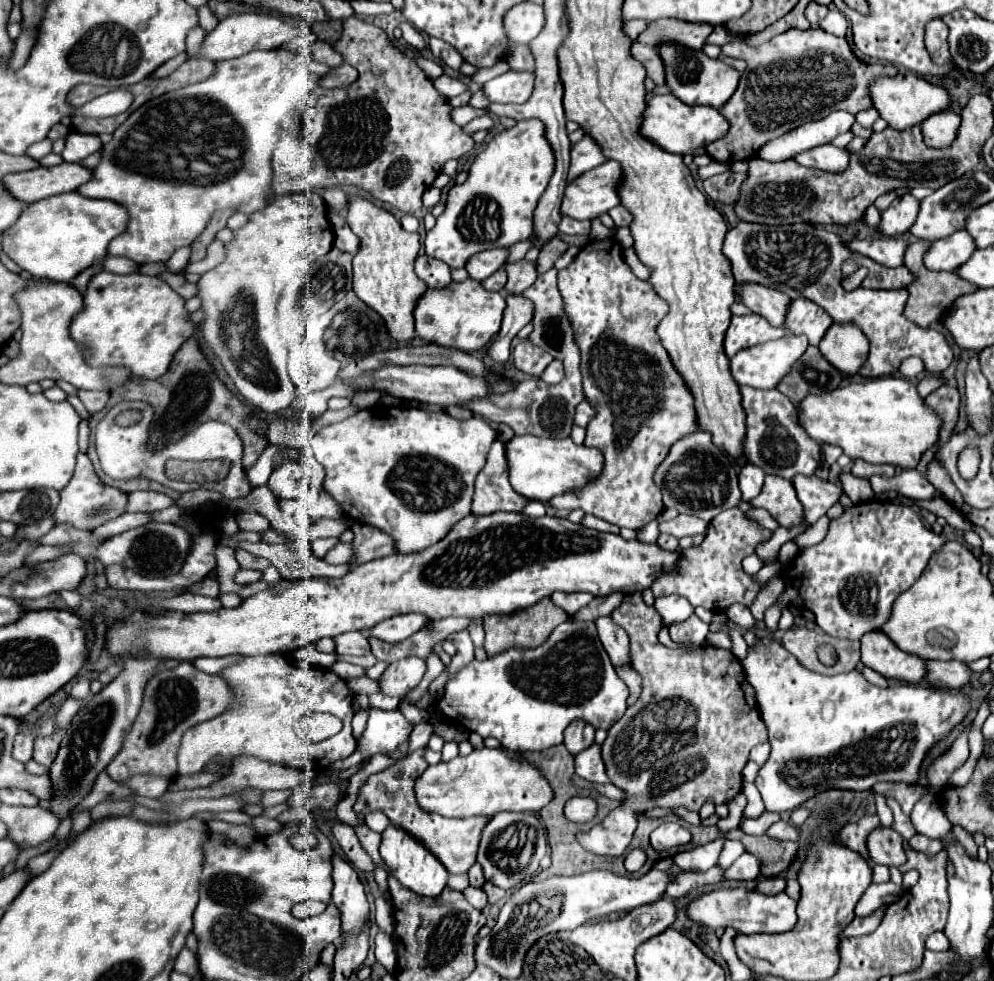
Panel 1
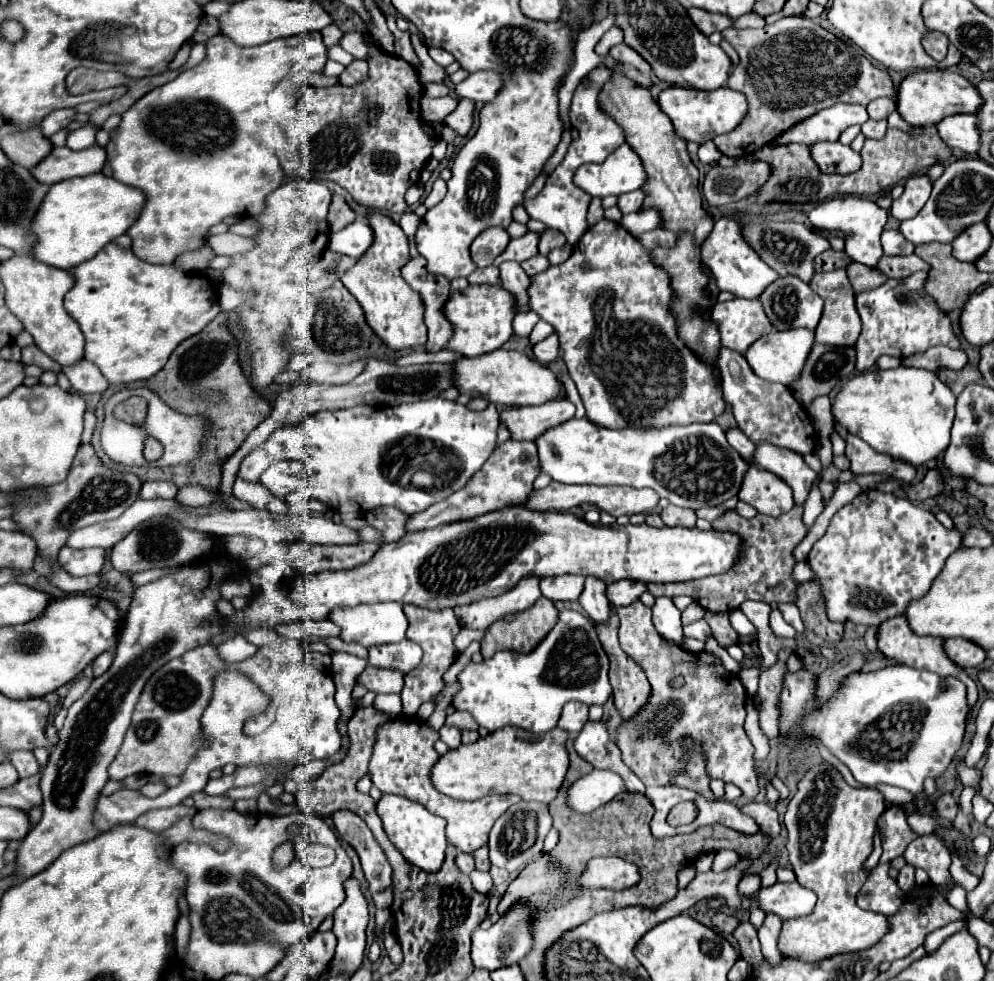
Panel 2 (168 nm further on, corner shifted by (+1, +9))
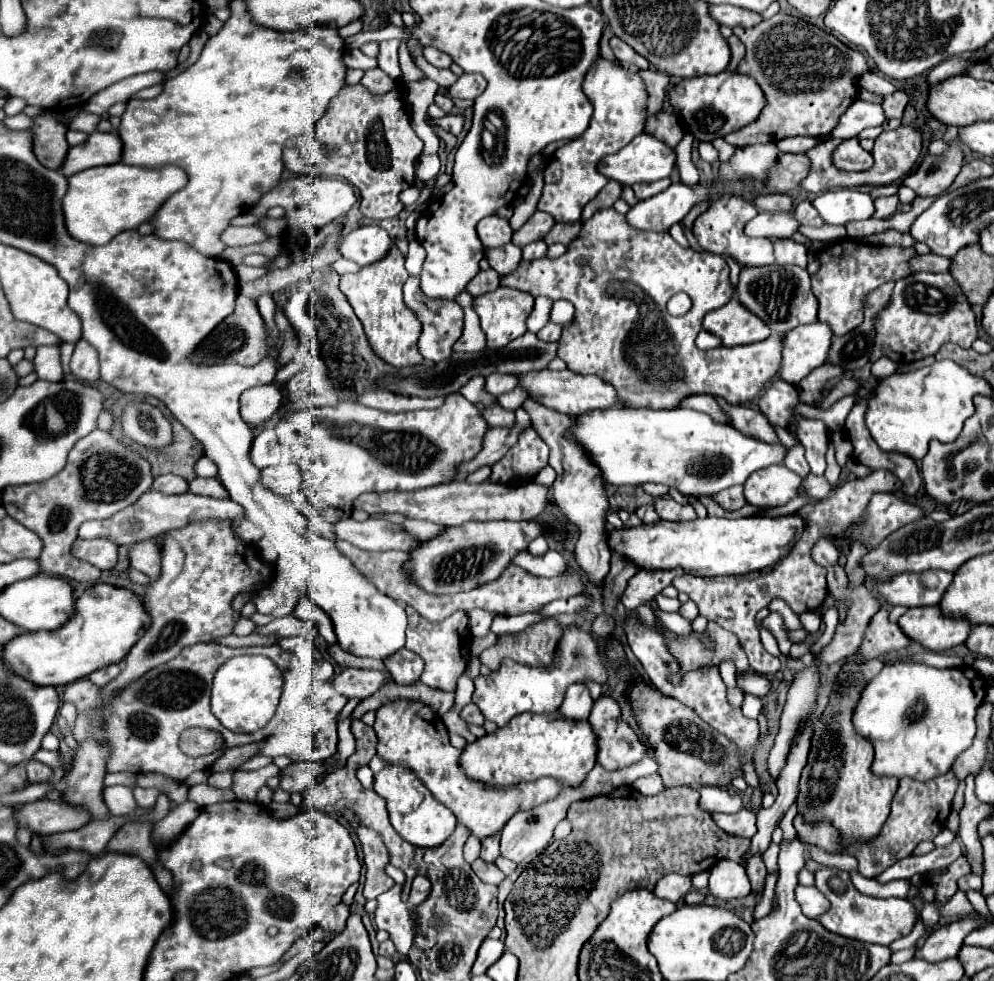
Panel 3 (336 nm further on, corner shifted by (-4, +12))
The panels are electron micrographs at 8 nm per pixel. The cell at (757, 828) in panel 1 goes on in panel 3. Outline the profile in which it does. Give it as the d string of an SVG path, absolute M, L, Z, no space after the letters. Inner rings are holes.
M741 809L739 813L725 815L725 813L711 813L713 821L727 833L739 835L739 837L753 837L757 833L755 827L755 813L749 809Z

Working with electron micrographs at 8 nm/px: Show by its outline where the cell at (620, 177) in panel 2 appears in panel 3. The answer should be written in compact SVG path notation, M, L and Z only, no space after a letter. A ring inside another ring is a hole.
M641 133L637 135L629 145L625 145L619 153L605 157L599 163L599 171L603 175L607 175L613 181L619 181L623 185L633 185L633 183L651 183L651 181L659 181L663 177L669 177L671 171L675 169L675 151L665 145L661 139L657 139L651 133Z

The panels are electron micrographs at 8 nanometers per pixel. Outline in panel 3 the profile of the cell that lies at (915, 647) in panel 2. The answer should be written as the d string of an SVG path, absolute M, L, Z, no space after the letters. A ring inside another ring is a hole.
M913 607L899 619L899 625L907 637L931 651L943 651L965 643L973 627L969 619L943 615L939 607Z

